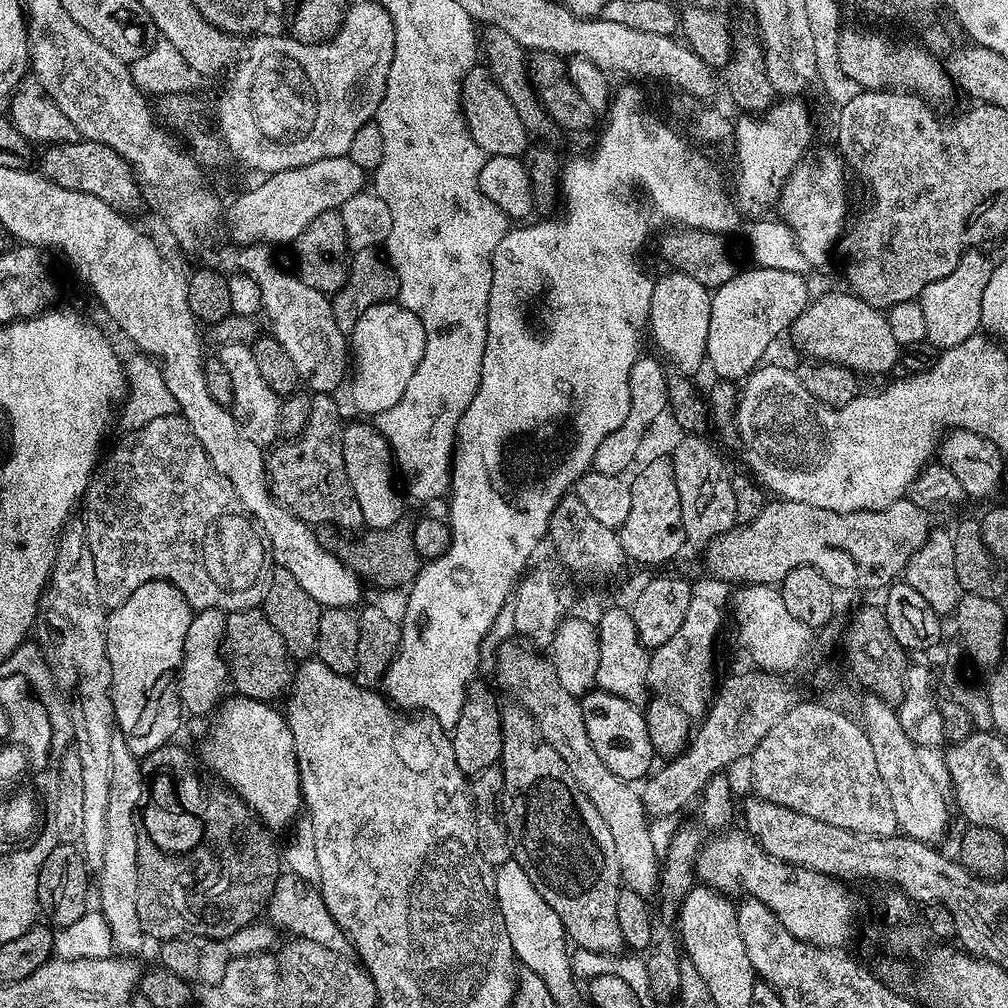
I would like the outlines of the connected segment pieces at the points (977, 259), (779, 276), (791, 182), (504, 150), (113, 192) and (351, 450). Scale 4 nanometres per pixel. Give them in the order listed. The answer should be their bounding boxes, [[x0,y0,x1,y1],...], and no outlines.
[[919,250,994,350],[707,266,810,382],[778,151,850,269],[462,66,530,157],[39,138,141,210],[342,423,405,529]]

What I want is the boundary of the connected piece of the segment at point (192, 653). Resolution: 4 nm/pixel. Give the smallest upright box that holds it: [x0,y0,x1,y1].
[174,608,229,717]

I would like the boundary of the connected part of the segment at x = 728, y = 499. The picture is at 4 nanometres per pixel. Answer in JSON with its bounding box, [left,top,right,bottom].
[670,434,737,550]

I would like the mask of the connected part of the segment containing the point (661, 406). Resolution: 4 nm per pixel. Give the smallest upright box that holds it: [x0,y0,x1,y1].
[592,356,669,476]

